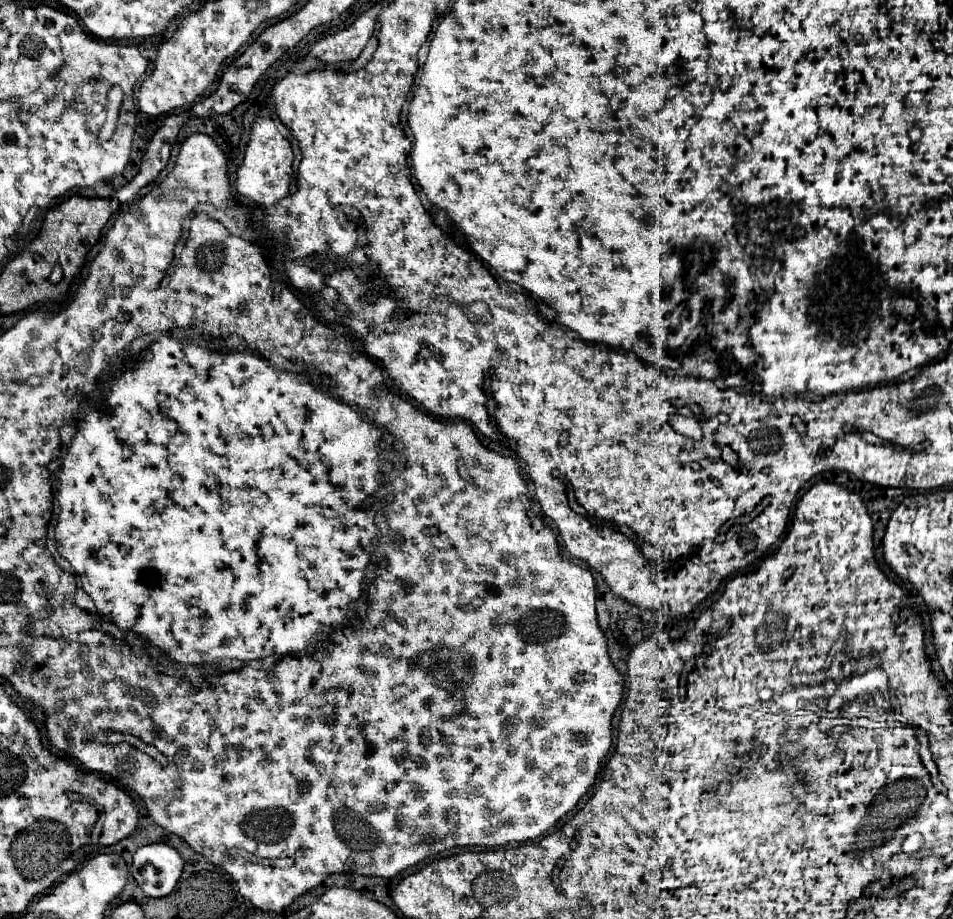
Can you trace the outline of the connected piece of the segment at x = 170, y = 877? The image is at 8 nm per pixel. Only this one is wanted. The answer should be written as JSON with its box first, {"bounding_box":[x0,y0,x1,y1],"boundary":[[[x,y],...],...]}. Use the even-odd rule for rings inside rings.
{"bounding_box":[132,844,184,898],"boundary":[[[166,844],[140,846],[134,852],[132,876],[144,894],[152,898],[168,896],[182,876],[184,860],[178,850]]]}

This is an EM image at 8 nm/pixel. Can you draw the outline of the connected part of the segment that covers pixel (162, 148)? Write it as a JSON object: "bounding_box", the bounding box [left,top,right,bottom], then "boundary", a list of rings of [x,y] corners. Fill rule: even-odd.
{"bounding_box":[116,114,182,202],"boundary":[[[172,114],[164,120],[164,124],[152,136],[152,140],[146,148],[140,172],[126,186],[122,186],[116,192],[116,198],[120,202],[134,200],[144,186],[148,186],[152,180],[156,180],[156,176],[162,172],[162,168],[166,166],[166,162],[170,158],[170,150],[172,150],[172,144],[176,142],[176,138],[178,138],[180,126],[182,126],[182,114]]]}

